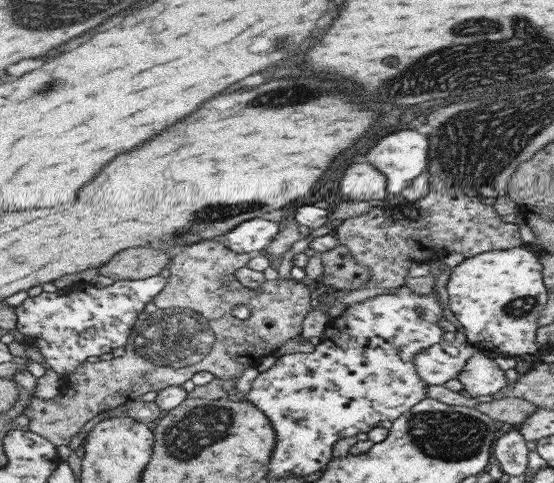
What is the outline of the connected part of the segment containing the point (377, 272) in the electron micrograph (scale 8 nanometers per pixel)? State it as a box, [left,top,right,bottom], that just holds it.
[334,190,524,289]

